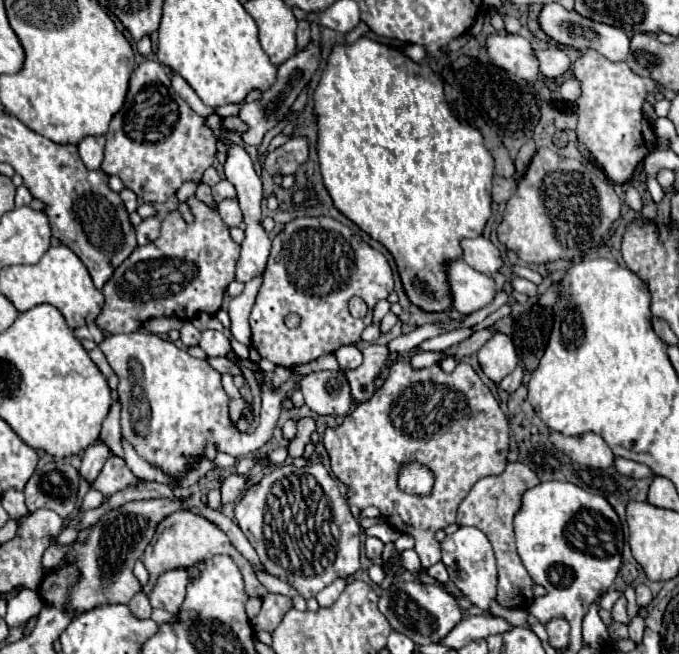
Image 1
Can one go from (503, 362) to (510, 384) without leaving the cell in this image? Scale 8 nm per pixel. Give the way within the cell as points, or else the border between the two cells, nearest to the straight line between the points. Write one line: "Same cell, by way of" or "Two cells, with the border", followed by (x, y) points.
Two cells, with the border (499, 386), (500, 383), (504, 380), (504, 377), (507, 377), (510, 373), (512, 373), (512, 371), (514, 371), (514, 369), (517, 366), (519, 366)

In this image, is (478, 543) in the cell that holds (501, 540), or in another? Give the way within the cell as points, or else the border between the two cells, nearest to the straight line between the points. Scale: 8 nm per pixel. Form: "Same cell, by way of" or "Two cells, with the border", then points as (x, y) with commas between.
Two cells, with the border (459, 527), (477, 527), (490, 540), (490, 543), (492, 544), (492, 549), (494, 550), (497, 565), (498, 586), (496, 600)

